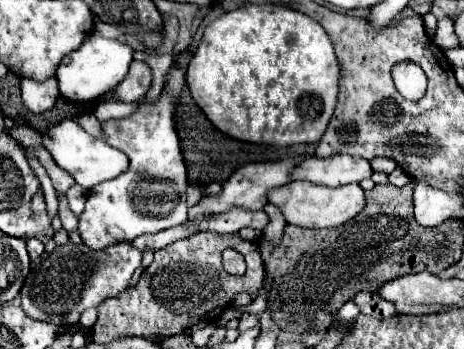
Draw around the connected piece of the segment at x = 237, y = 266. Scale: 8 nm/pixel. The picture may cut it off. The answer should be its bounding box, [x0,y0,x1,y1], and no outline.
[223,248,245,276]

